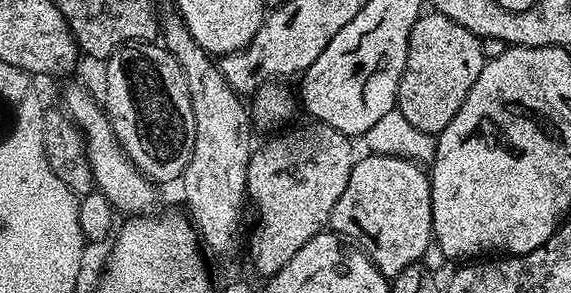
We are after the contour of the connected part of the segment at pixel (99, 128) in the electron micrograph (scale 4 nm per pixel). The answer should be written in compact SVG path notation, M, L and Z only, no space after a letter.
M72 84L64 92L63 111L67 112L72 123L80 129L84 137L84 149L88 151L88 165L92 171L93 185L108 199L117 213L128 212L129 217L151 213L156 204L157 185L143 176L130 162L130 158L120 148L108 116L104 113L101 101L96 100L84 88Z

